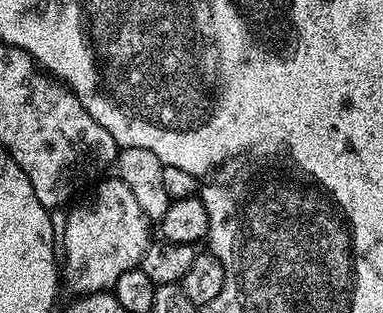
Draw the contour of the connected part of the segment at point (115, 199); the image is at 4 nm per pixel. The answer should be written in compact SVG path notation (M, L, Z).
M118 178L107 179L100 179L94 185L95 193L92 196L84 195L68 214L67 221L61 224L61 256L65 261L65 280L71 283L75 294L114 289L117 278L121 278L125 270L139 267L139 259L153 239L152 221L147 219L145 210L141 210L137 198L133 198L129 186L125 186L125 182Z

